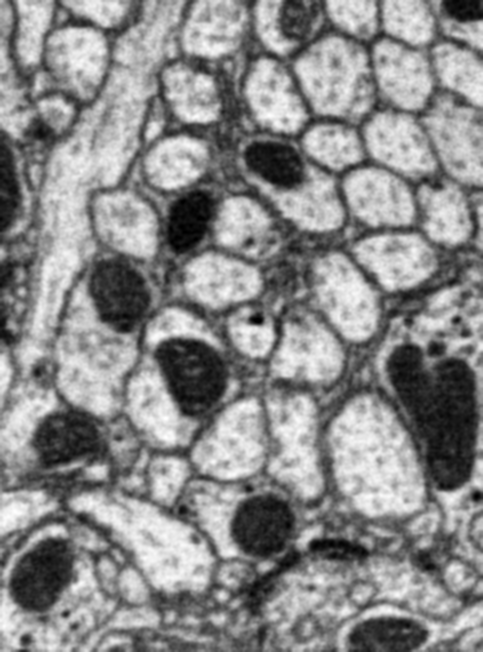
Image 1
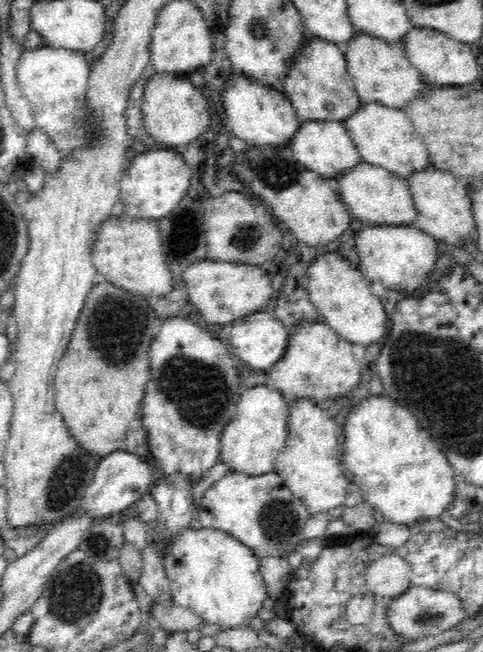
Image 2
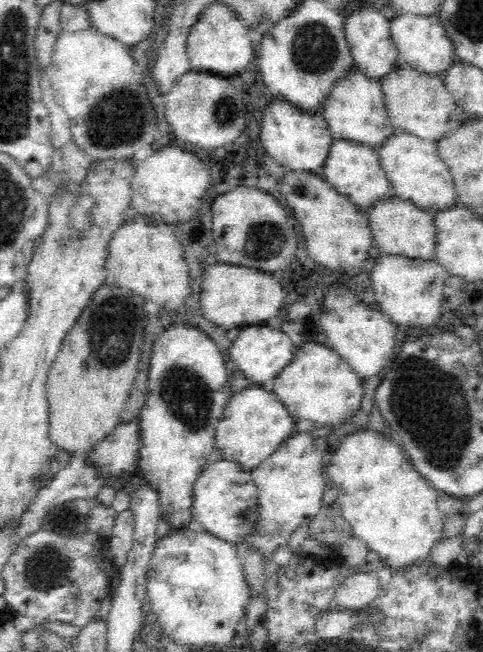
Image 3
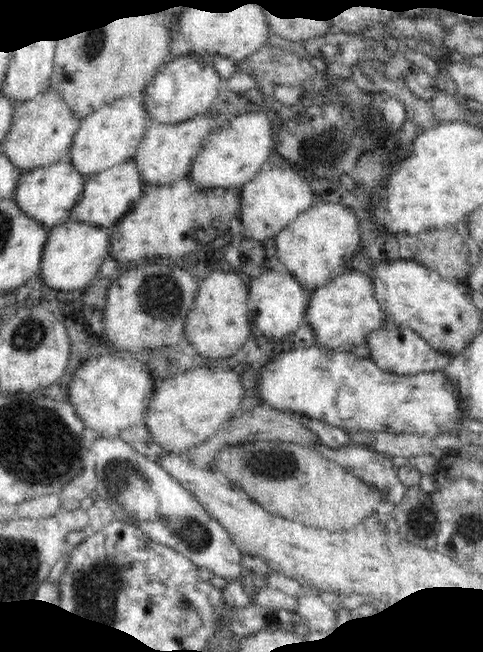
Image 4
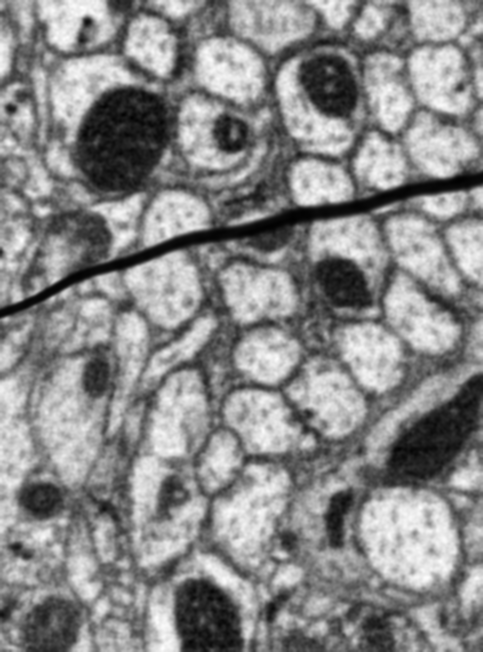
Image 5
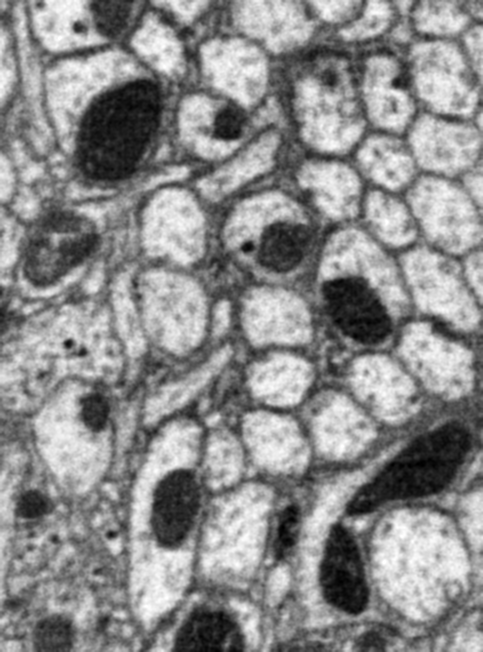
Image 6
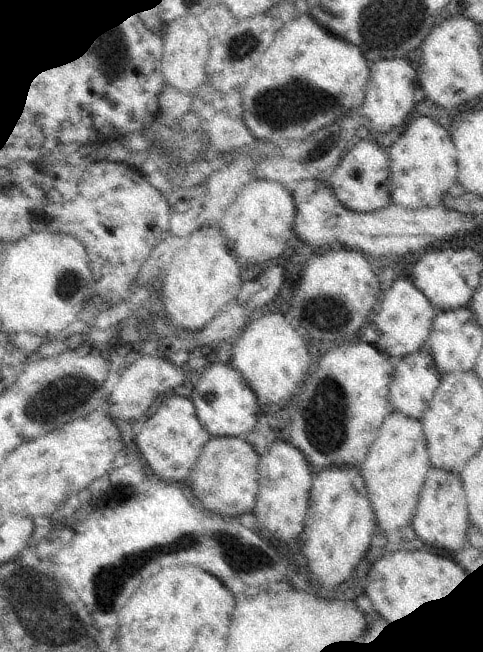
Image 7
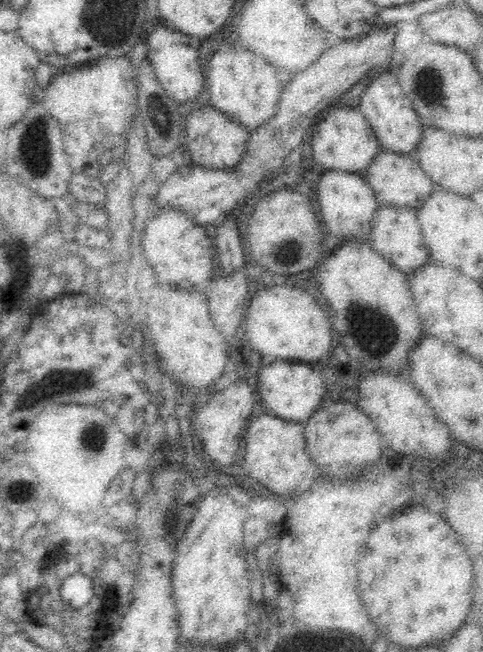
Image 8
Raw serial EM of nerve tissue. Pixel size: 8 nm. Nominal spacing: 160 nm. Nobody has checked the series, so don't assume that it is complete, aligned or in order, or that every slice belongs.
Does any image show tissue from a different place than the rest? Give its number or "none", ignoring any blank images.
none

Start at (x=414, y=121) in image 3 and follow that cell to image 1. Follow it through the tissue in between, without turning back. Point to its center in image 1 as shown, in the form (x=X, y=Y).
(x=404, y=78)

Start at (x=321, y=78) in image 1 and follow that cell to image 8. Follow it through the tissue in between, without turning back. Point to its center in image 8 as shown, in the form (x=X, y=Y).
(x=398, y=181)

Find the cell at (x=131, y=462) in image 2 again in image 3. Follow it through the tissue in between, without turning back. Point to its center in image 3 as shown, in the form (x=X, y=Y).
(x=118, y=454)

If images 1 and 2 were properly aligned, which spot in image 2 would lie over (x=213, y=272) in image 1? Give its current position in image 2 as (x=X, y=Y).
(x=207, y=276)

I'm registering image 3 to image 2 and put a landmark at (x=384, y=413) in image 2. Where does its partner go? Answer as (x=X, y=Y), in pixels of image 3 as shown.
(x=373, y=429)

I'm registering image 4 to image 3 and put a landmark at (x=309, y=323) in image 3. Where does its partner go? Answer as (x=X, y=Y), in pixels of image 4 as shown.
(x=241, y=258)

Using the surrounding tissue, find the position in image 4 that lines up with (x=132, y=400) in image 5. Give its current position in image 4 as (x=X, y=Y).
(x=323, y=435)

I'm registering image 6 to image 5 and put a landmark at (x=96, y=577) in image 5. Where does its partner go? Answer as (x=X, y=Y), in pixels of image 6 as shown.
(x=99, y=587)

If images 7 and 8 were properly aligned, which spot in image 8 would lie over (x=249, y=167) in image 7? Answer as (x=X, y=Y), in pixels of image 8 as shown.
(x=128, y=214)

